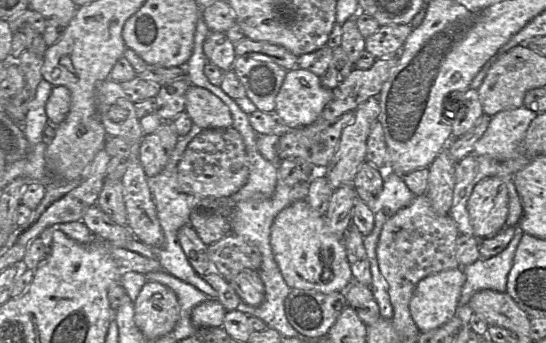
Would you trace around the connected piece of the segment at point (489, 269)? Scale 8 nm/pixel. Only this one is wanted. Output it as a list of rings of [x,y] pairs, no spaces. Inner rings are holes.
[[[517,226],[517,232],[502,252],[488,259],[479,258],[474,263],[462,267],[466,281],[458,306],[468,305],[471,297],[480,290],[506,292],[508,274],[513,266],[515,252],[523,233]]]

